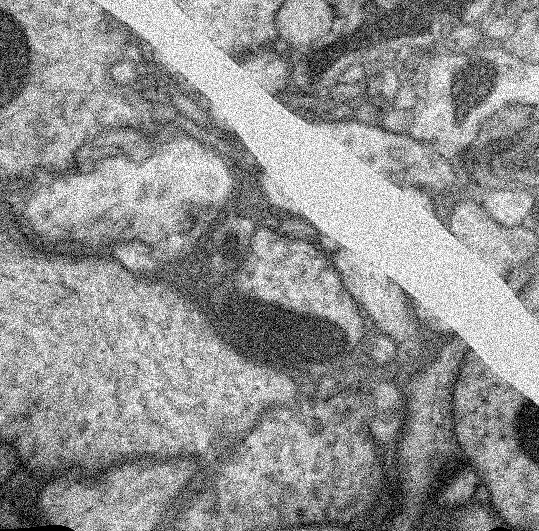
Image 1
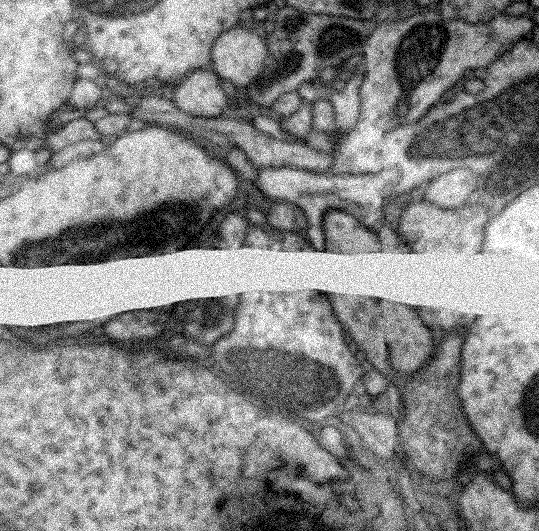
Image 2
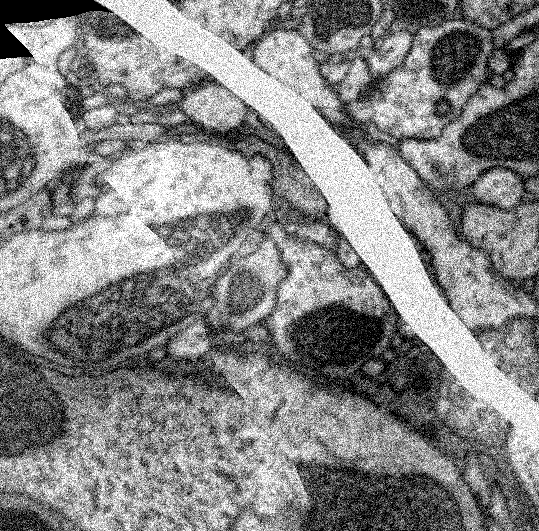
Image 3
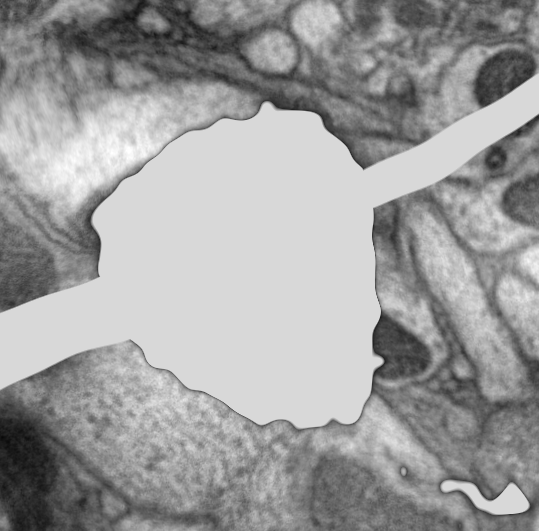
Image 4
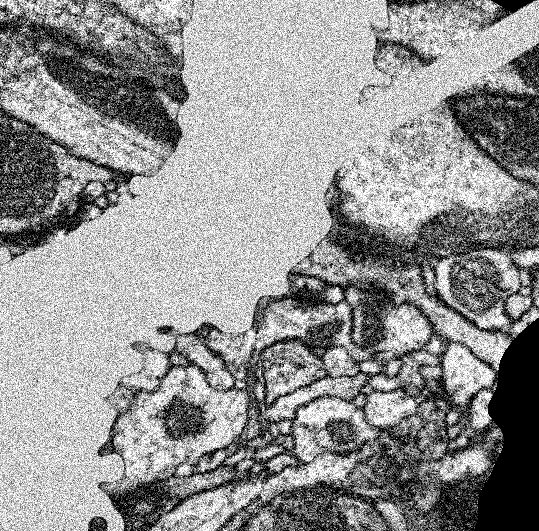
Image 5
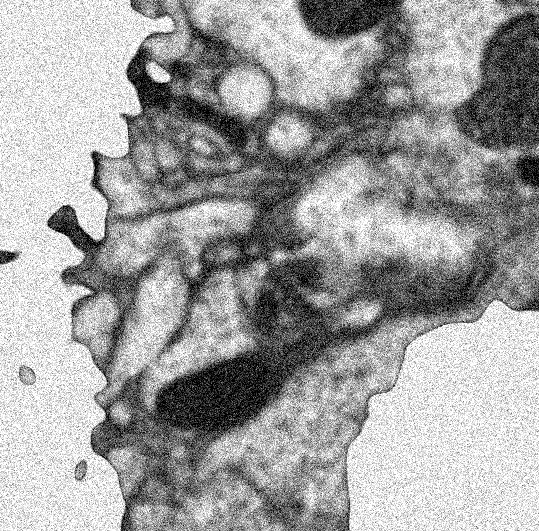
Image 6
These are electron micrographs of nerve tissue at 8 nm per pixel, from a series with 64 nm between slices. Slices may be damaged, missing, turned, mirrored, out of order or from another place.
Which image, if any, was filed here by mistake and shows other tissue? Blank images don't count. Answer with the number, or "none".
5

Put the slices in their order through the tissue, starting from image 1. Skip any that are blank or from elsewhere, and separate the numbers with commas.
1, 6, 2, 4, 3

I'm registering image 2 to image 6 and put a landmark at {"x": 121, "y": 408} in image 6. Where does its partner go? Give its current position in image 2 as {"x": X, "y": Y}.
{"x": 376, "y": 380}

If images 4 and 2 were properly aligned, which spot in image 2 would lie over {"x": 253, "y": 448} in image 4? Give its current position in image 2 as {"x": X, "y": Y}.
{"x": 178, "y": 488}

